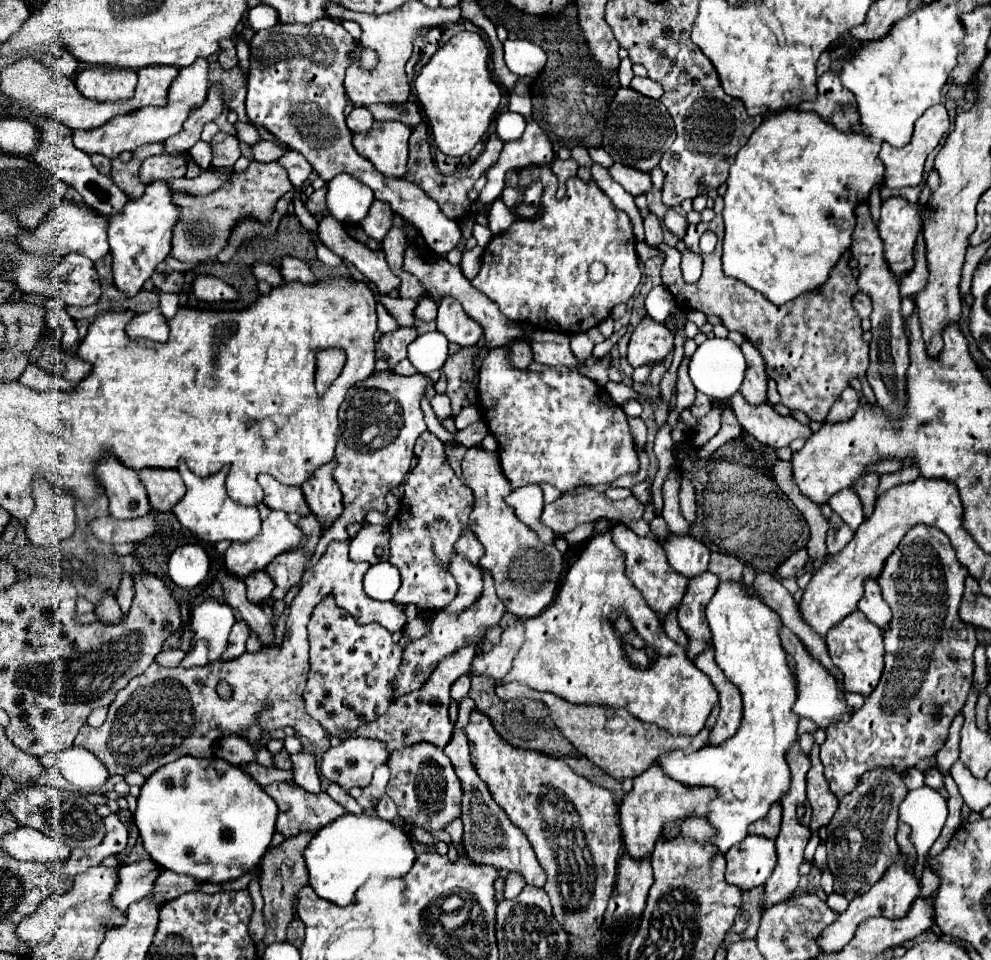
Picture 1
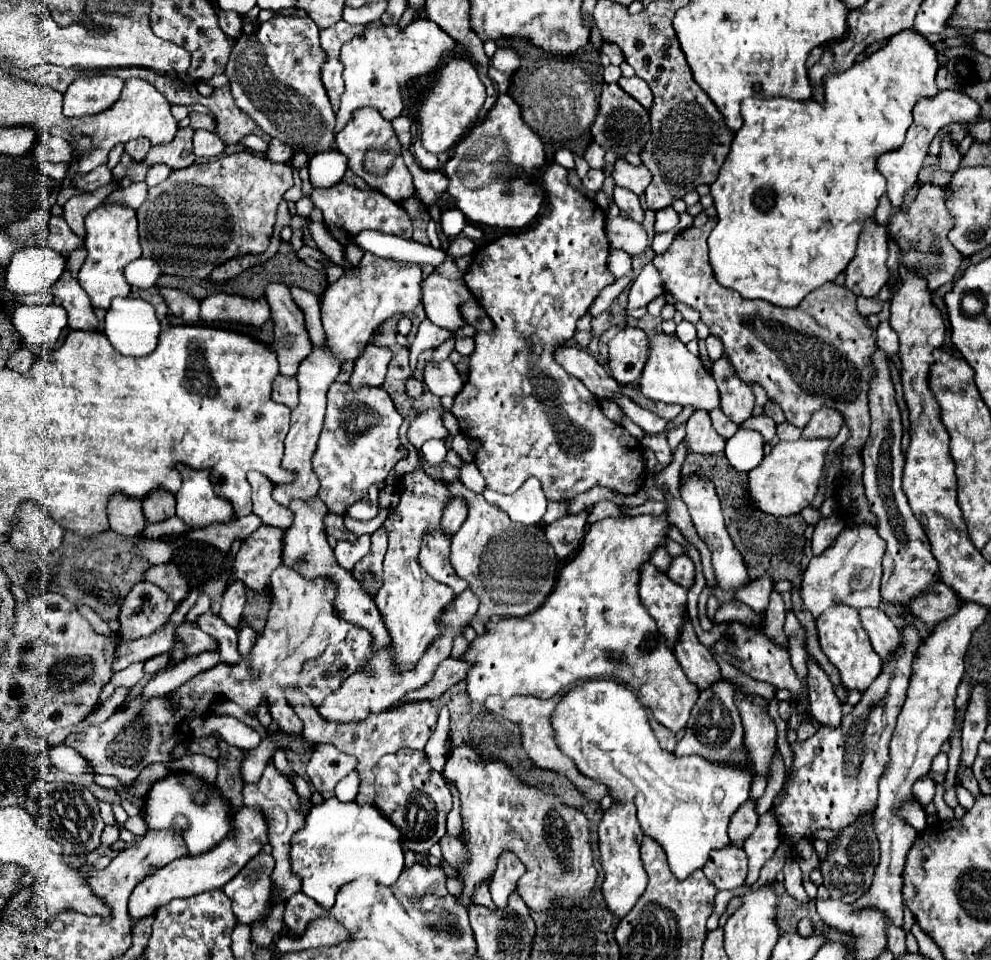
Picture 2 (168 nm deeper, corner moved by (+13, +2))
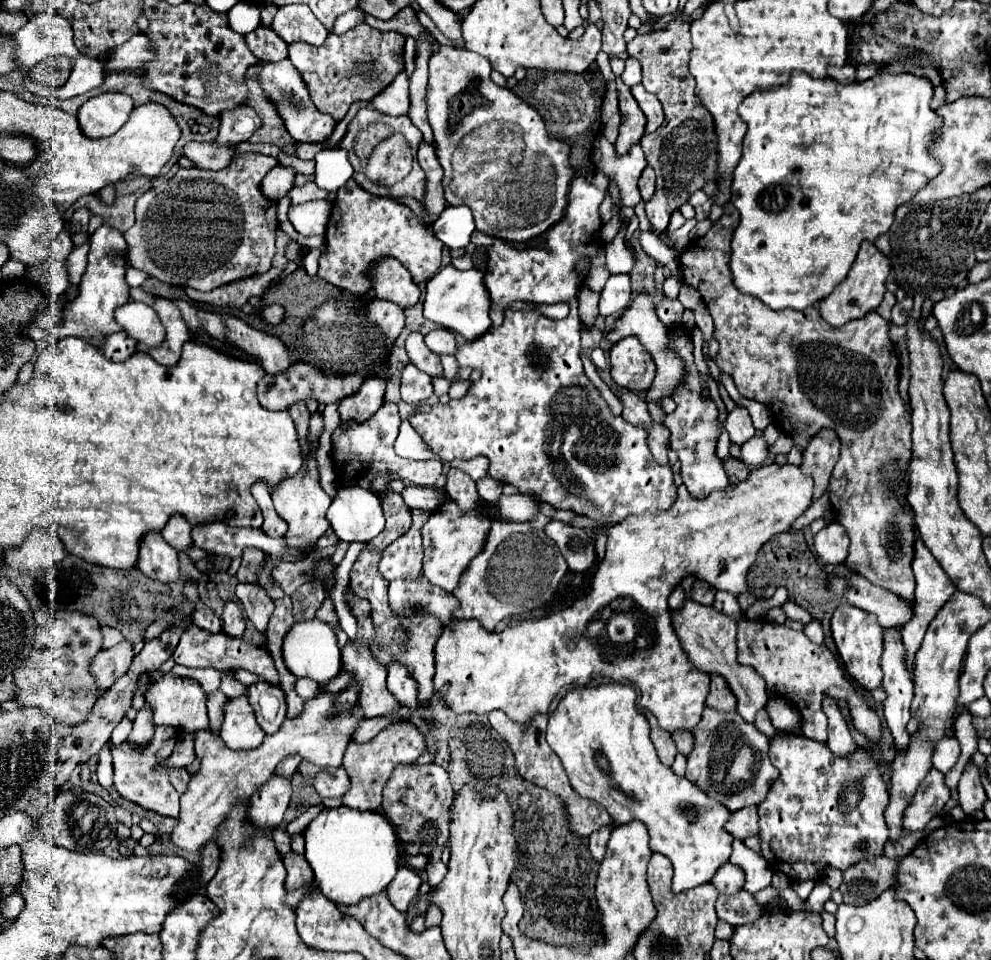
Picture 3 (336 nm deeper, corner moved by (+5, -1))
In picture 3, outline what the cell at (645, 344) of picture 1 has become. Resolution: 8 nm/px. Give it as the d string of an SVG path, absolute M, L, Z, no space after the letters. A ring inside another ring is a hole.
M637 337L617 341L609 351L613 381L633 393L647 391L655 379L655 361Z

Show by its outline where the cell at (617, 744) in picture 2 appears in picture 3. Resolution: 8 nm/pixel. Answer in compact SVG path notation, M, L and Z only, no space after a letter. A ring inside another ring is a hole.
M601 683L593 687L569 689L559 701L557 709L549 715L547 743L561 759L569 783L573 783L573 789L581 797L601 803L617 825L625 825L633 819L645 823L651 837L651 851L661 853L671 861L675 869L673 893L681 893L709 883L715 871L729 861L733 837L729 837L723 825L731 813L721 803L705 795L695 783L687 781L685 777L677 777L671 767L665 767L657 759L655 747L649 739L649 723L645 715L635 709L635 697L635 689L625 683Z

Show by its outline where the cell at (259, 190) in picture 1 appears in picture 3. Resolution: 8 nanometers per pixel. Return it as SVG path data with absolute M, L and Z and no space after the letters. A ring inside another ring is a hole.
M237 153L227 169L179 169L171 179L155 183L143 193L135 207L135 225L125 231L129 245L127 261L131 267L145 271L159 281L193 287L197 291L213 291L233 281L263 275L271 269L275 255L275 231L277 231L277 203L261 193L261 179L277 165L277 159L259 153Z

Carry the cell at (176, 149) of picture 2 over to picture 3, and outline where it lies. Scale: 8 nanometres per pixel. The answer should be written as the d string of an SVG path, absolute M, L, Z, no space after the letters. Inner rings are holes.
M191 141L185 145L187 159L195 161L201 169L225 169L235 157L235 145L211 145L201 141Z

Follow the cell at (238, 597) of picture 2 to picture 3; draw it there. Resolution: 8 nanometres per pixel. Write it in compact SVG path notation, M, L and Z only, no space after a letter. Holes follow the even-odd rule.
M227 601L221 619L223 619L223 633L225 635L237 637L237 639L243 637L243 633L245 633L245 617L243 617L243 609L239 607L239 603Z

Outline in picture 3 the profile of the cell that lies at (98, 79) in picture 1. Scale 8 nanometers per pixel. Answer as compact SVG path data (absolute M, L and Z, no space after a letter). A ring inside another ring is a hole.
M101 93L81 105L77 119L85 137L99 139L117 133L129 119L133 101L125 93Z

